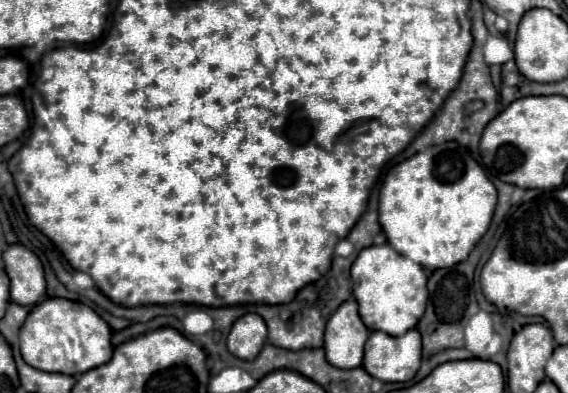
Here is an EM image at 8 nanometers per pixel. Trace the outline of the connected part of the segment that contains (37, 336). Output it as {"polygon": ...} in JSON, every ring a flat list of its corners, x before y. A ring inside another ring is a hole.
{"polygon":[[49,297,35,305,19,331,21,355,25,363,49,373,85,373,107,363,113,355,109,325,87,305]]}

